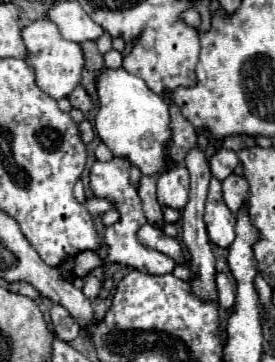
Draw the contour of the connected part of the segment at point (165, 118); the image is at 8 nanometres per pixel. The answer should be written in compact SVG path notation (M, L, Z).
M102 70L98 78L100 108L96 114L96 130L100 140L116 158L128 158L144 176L154 176L170 166L168 142L172 140L170 110L162 96L154 94L146 82L126 70Z

